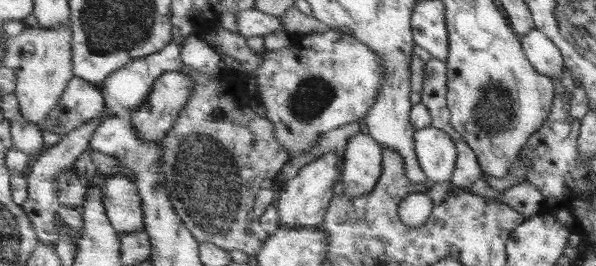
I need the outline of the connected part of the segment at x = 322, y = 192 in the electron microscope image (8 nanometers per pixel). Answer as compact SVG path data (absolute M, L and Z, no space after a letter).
M331 152L326 153L307 163L300 170L300 173L286 182L286 189L273 197L272 204L275 204L280 212L280 227L303 228L318 226L323 222L327 208L331 204L331 198L335 196L333 186L339 180L339 157Z

